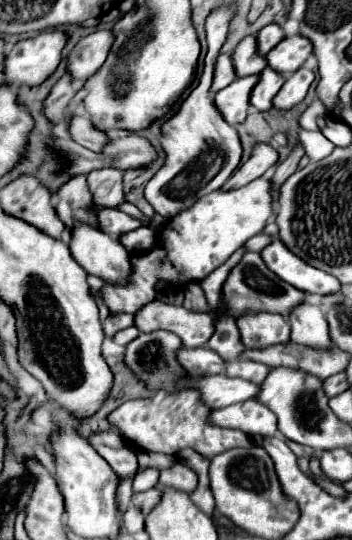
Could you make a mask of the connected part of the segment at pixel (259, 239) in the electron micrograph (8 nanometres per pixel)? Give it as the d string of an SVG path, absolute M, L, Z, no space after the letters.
M258 234L258 236L254 236L254 238L250 238L246 244L244 244L244 250L254 250L254 252L260 252L266 244L270 244L270 236L266 236L266 234Z

